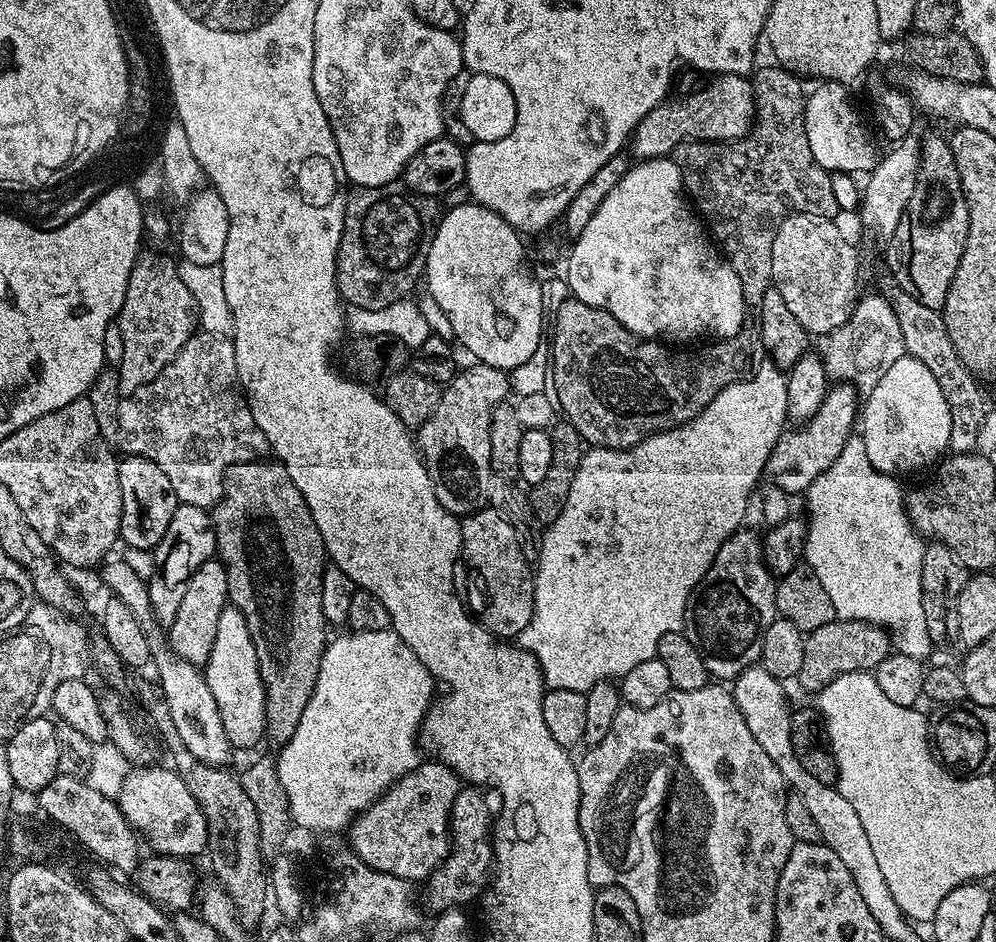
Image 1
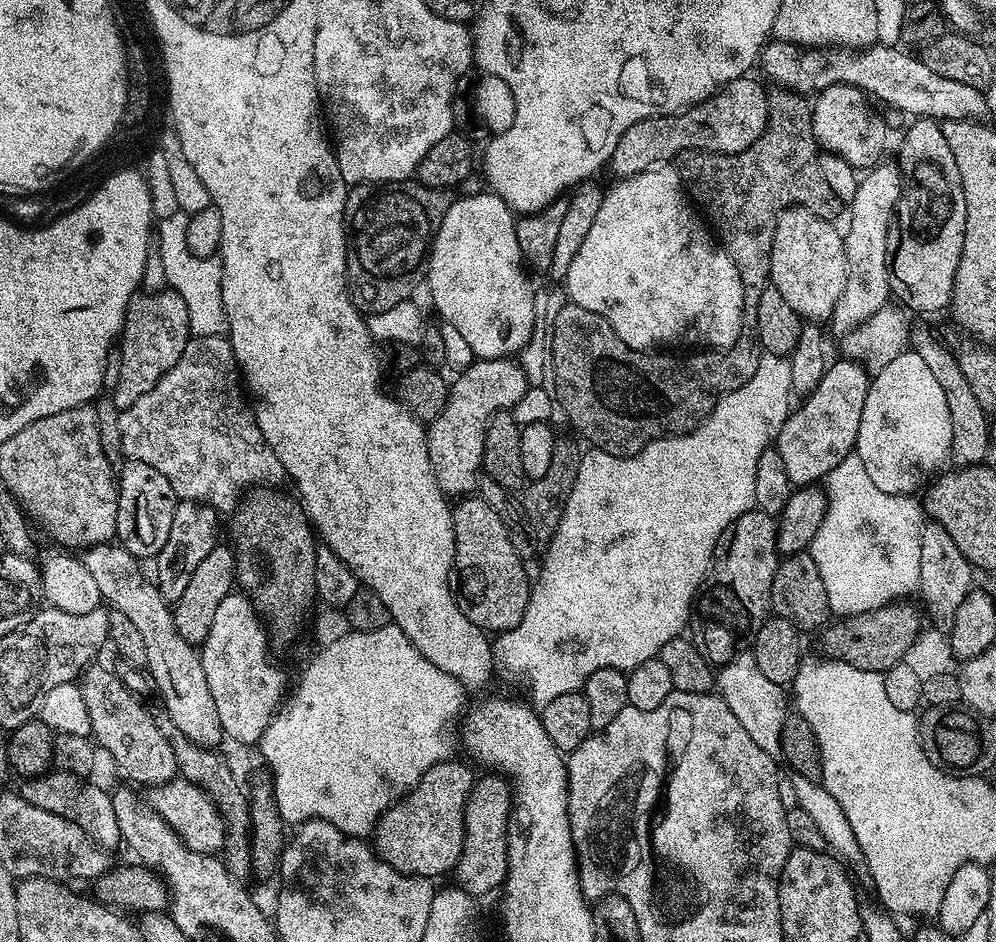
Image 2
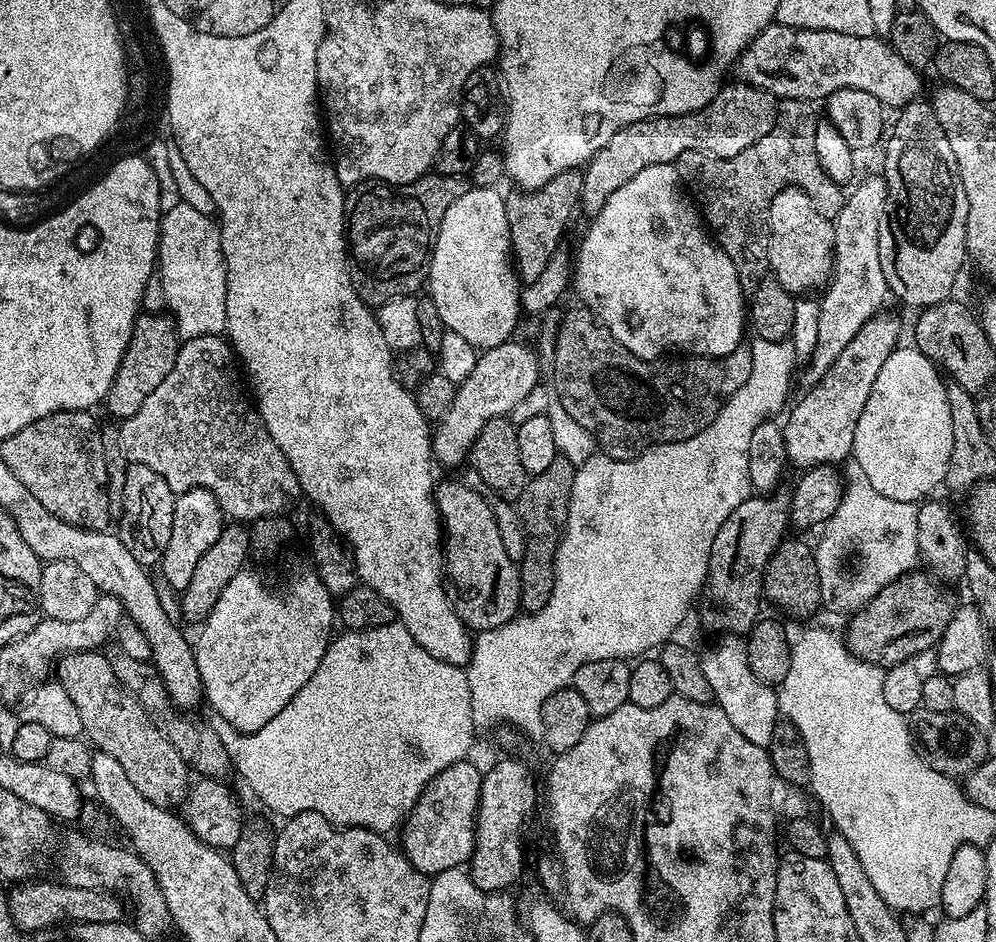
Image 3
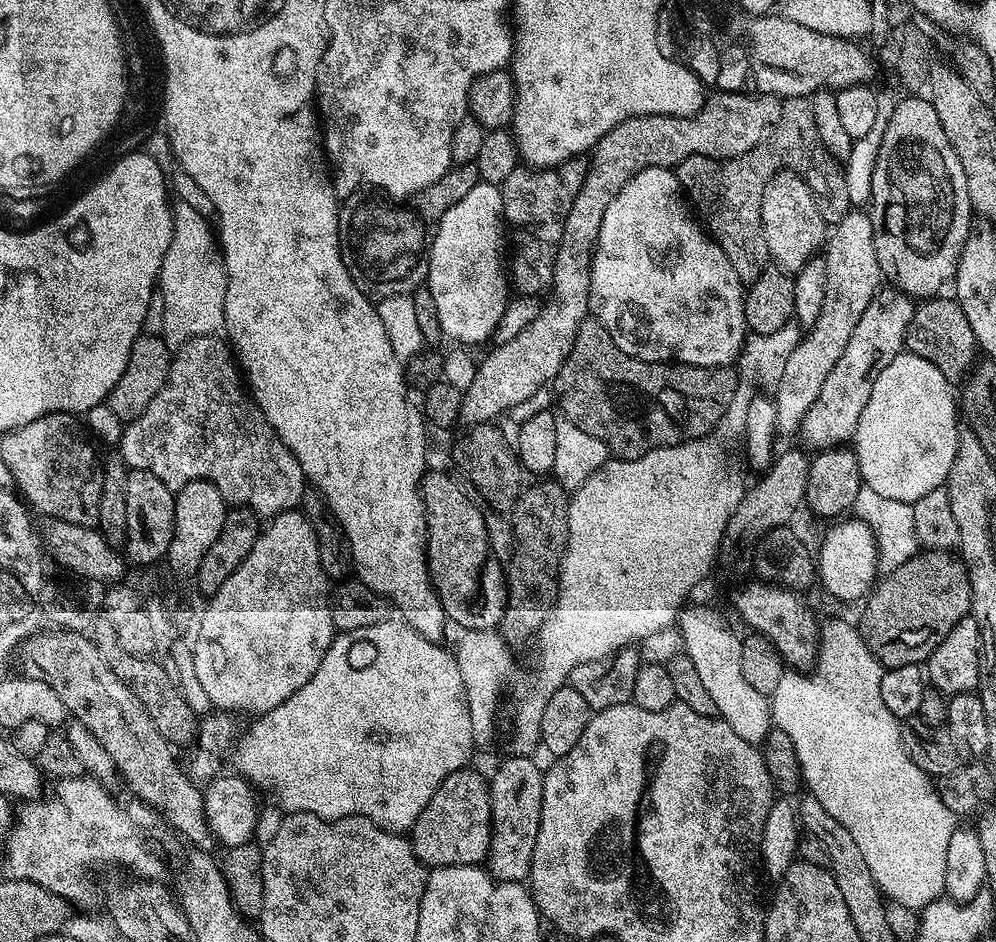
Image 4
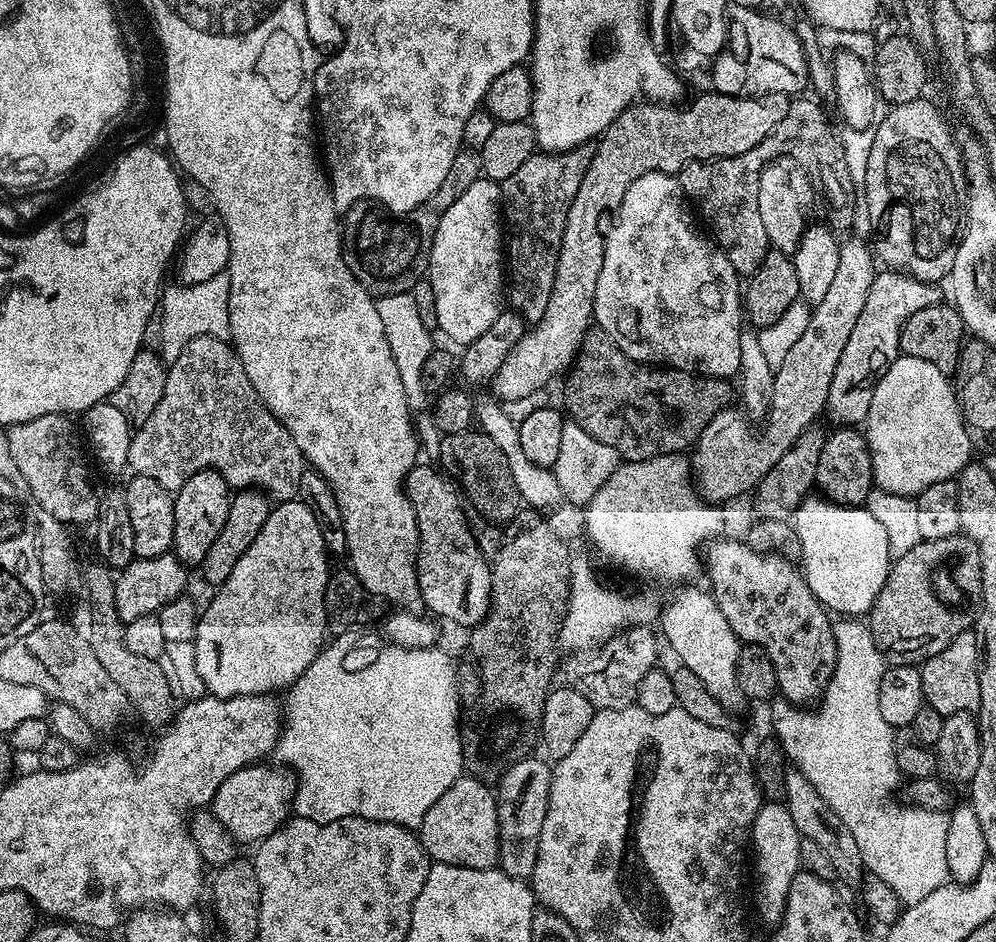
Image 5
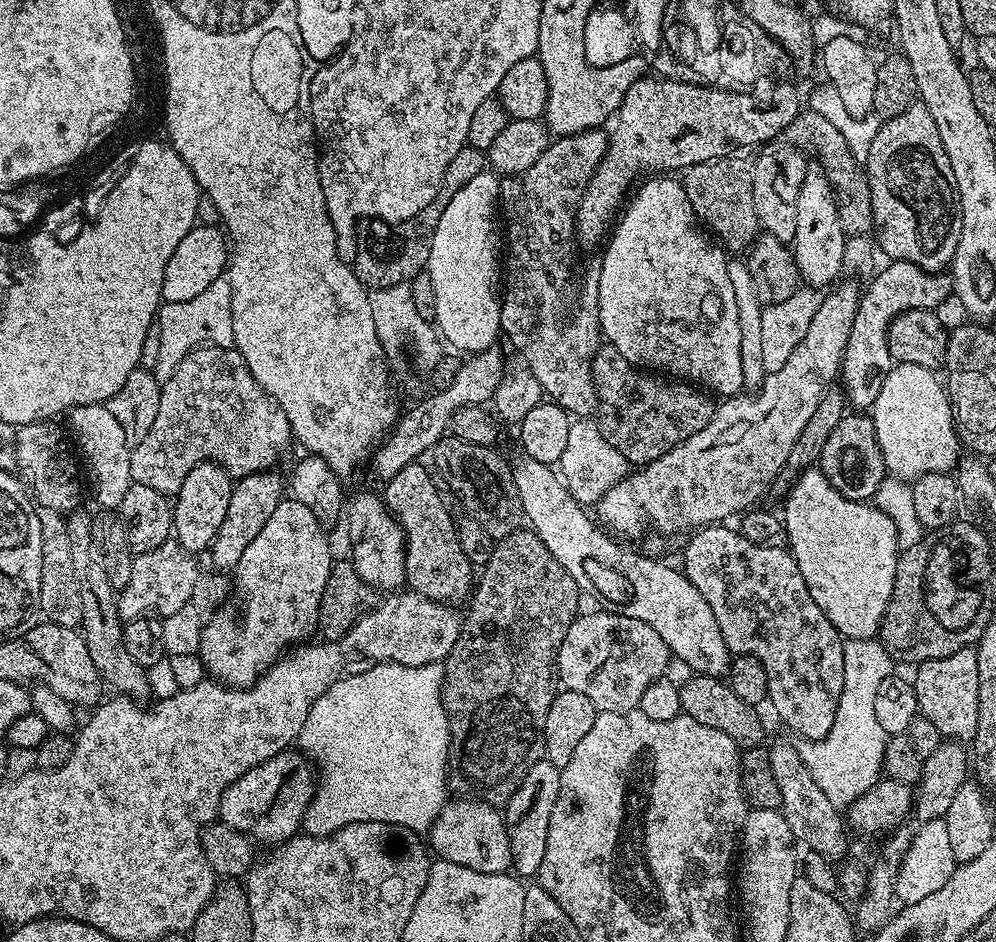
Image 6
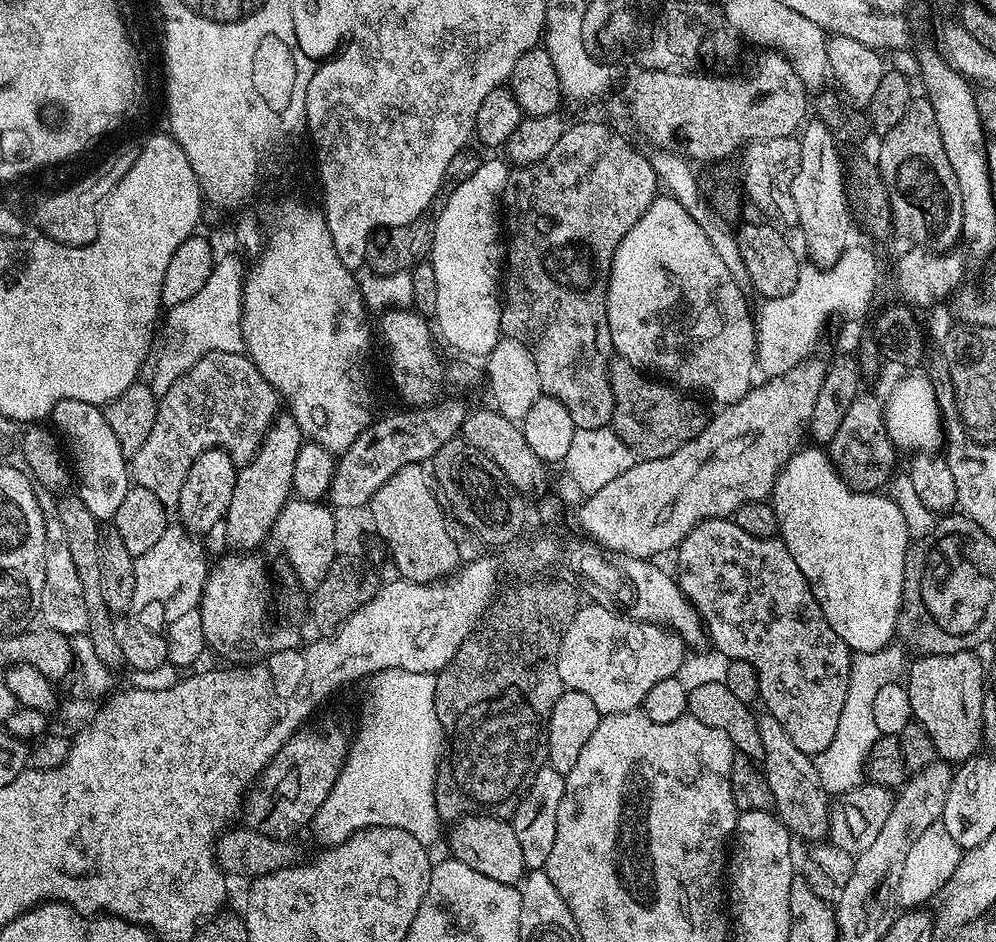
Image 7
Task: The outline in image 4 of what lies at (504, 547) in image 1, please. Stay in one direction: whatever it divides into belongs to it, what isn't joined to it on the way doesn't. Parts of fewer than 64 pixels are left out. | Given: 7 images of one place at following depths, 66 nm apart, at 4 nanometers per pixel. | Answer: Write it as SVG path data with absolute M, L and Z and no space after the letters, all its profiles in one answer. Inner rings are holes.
M432 470L425 471L420 482L420 496L424 500L428 519L428 573L444 607L445 617L451 623L453 620L460 630L495 629L508 605L508 581L505 565L492 554L492 543L488 541L488 521L485 513L480 513L481 505L460 489L454 477Z

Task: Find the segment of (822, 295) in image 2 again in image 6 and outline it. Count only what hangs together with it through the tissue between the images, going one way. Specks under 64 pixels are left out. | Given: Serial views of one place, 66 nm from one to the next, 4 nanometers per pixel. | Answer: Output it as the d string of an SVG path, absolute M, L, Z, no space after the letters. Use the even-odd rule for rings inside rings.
M776 142L765 147L764 152L752 164L754 182L754 210L760 219L761 229L767 235L785 242L795 241L798 218L796 217L796 199L798 190L808 173L810 164L805 153L787 142Z

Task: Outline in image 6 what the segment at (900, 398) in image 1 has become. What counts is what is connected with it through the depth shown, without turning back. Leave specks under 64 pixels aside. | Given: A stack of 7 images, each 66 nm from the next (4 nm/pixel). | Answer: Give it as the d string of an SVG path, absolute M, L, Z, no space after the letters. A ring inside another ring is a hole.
M909 363L893 365L871 406L870 415L878 435L884 466L895 479L914 482L926 473L949 473L962 458L952 403L945 385L935 376L926 367Z

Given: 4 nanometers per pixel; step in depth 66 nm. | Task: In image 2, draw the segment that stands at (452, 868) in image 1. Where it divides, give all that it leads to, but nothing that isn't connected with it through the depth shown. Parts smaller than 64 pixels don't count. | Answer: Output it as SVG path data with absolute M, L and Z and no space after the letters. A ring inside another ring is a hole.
M484 774L475 781L468 795L464 811L464 849L454 869L455 883L474 898L481 898L487 892L503 889L504 880L508 877L508 820L512 817L512 798L514 788L503 775Z

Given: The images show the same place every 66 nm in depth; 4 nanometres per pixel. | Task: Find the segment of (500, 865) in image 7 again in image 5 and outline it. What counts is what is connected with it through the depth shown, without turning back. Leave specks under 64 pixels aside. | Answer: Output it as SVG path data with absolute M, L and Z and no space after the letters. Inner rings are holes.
M469 774L460 779L426 810L418 835L429 861L450 866L482 870L497 867L500 859L500 823L498 822L497 793Z

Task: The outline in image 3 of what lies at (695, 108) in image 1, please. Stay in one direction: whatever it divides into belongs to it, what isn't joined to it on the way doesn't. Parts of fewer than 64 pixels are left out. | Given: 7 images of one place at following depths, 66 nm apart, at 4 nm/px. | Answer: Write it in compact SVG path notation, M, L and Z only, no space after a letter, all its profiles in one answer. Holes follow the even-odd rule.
M735 82L729 86L721 87L720 93L708 103L706 107L697 112L691 112L685 116L651 116L649 120L639 120L614 134L598 154L588 161L583 169L584 181L582 182L579 207L588 218L594 218L606 206L606 198L618 190L618 186L626 186L634 174L646 170L646 166L658 166L659 164L671 164L684 152L707 152L710 156L718 158L734 158L734 154L742 154L746 146L754 146L758 138L770 134L770 130L776 121L776 109L778 100L769 92L756 88L743 82Z

